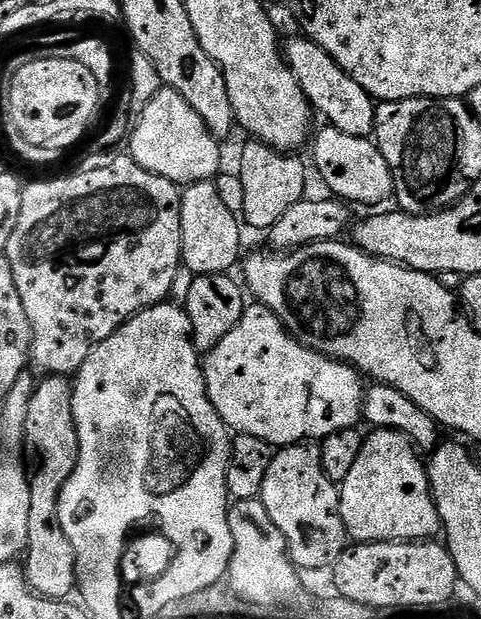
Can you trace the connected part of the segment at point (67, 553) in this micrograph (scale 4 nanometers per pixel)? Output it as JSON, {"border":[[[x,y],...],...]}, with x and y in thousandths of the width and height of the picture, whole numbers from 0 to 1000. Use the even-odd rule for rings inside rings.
{"border":[[[94,607],[77,620],[62,645],[62,658],[56,659],[52,683],[50,727],[54,742],[67,750],[62,758],[60,793],[62,793],[62,829],[56,847],[60,864],[54,892],[54,931],[58,947],[87,964],[112,964],[119,968],[141,968],[152,963],[160,950],[158,942],[158,898],[154,884],[146,884],[146,871],[137,858],[129,858],[129,838],[121,838],[119,806],[125,803],[129,772],[137,771],[156,751],[158,733],[158,691],[150,682],[150,624],[152,617],[141,609]]]}

